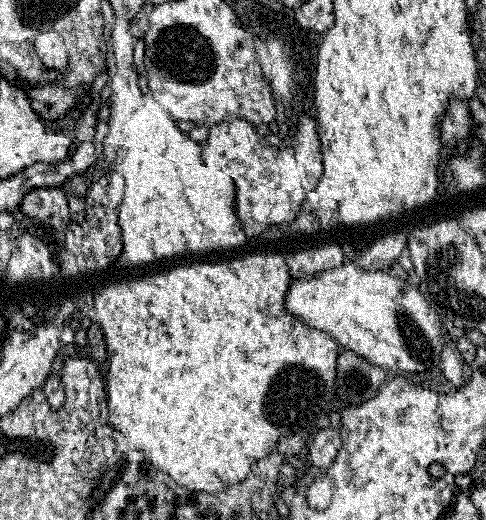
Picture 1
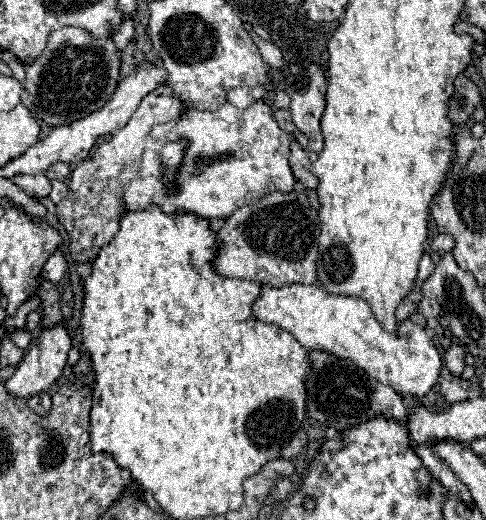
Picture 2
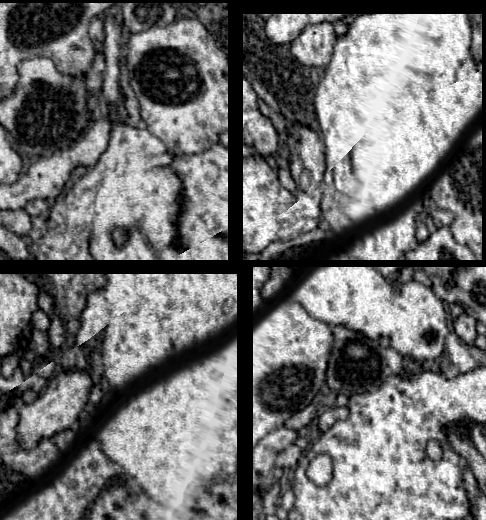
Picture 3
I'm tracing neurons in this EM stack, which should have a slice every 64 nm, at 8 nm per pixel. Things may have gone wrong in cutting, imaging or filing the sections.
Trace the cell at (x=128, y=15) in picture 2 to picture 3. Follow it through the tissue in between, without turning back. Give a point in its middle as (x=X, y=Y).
(x=97, y=28)

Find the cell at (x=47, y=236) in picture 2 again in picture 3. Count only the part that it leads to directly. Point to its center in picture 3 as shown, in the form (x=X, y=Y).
(x=1, y=300)

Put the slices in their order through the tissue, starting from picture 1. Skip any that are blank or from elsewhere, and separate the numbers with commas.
1, 3, 2

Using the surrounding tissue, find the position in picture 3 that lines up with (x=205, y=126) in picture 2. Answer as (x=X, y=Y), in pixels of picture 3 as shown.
(x=188, y=169)

